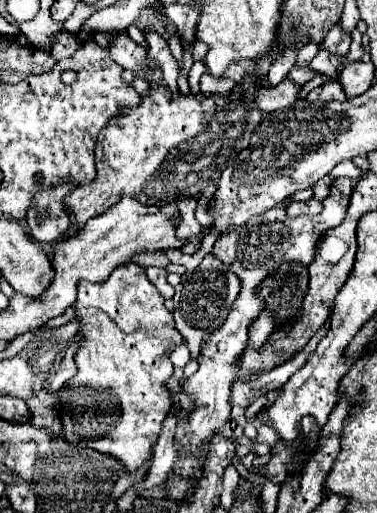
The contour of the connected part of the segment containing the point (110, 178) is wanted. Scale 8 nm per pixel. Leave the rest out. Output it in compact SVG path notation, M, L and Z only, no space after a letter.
M247 76L239 86L235 86L235 90L227 98L179 96L177 100L171 100L165 86L151 86L151 96L141 102L135 114L115 118L115 122L109 122L109 126L99 132L99 140L95 146L95 182L91 182L91 186L77 186L75 190L71 190L65 196L65 208L77 206L75 212L79 212L85 220L89 212L101 214L121 196L131 196L143 204L169 204L177 202L179 196L199 194L205 186L215 184L221 178L223 170L237 158L241 150L245 150L251 132L261 122L261 112L253 104L255 90L255 76Z

